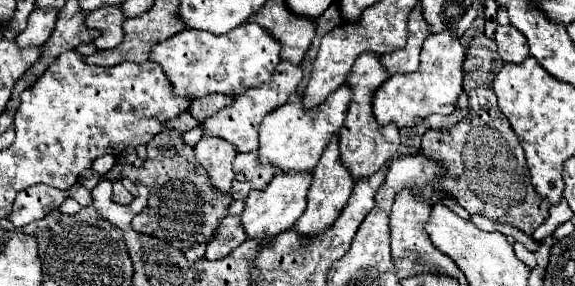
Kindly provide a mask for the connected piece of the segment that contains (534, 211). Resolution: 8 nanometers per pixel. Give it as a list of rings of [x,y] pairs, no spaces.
[[[466,50],[462,70],[464,92],[470,98],[468,116],[446,132],[428,130],[422,138],[422,154],[434,158],[444,170],[436,182],[470,214],[482,214],[494,222],[504,222],[532,234],[548,218],[550,200],[534,190],[524,150],[516,140],[512,126],[506,122],[506,116],[498,110],[492,80],[502,66],[504,60],[498,56],[498,50]]]

